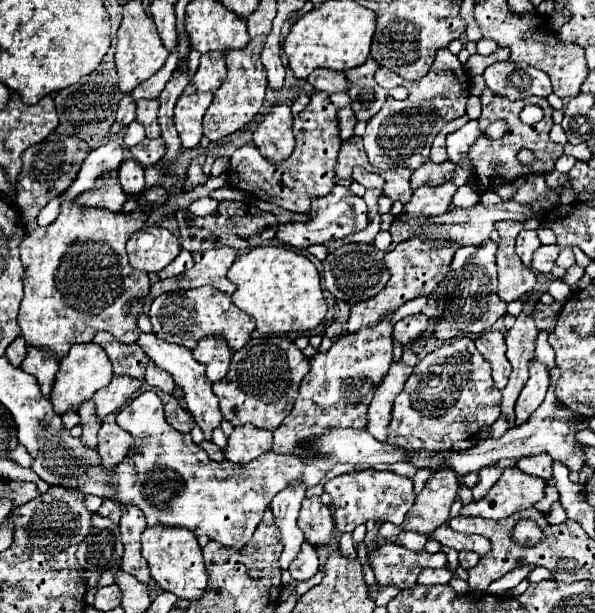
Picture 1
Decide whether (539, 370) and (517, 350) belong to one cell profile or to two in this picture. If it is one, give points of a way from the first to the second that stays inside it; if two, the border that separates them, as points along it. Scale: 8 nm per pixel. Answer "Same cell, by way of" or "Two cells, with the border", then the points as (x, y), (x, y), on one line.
Two cells, with the border (515, 425), (514, 408), (516, 400), (528, 381), (529, 367), (535, 359)

